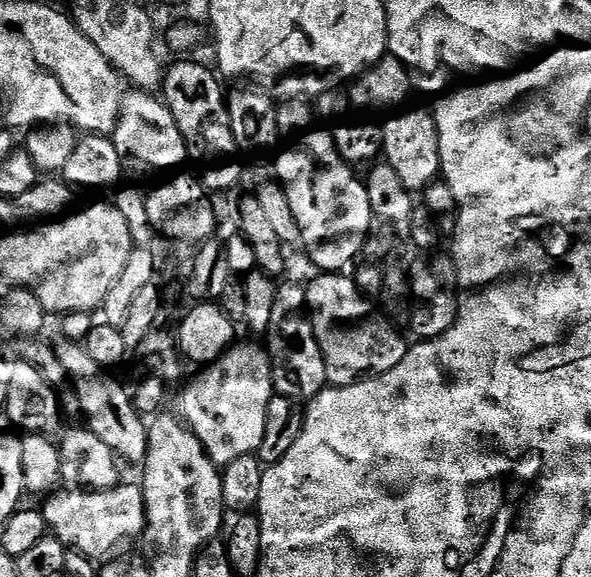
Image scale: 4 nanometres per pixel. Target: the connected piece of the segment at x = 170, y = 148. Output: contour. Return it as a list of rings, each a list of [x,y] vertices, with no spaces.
[[[130,90],[123,95],[112,139],[129,171],[131,168],[134,172],[166,172],[188,160],[186,143],[176,126],[176,118],[172,118],[157,95],[146,90]]]

